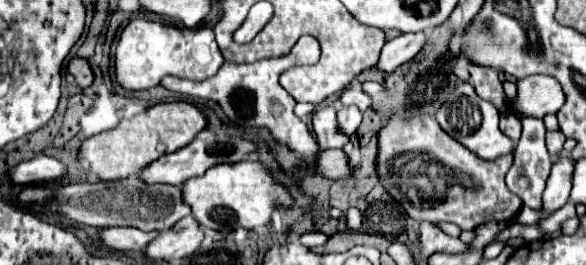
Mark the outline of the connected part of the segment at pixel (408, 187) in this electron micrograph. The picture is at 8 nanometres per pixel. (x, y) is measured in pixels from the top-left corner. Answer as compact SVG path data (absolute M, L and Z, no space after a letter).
M407 115L405 119L395 117L389 125L379 129L379 157L377 173L383 187L409 211L409 217L451 221L461 229L475 229L487 221L511 221L519 211L519 197L505 185L505 173L513 163L513 155L503 155L493 161L479 159L451 135L447 135L435 119L429 115Z

